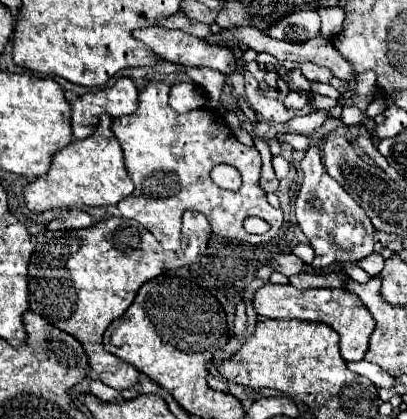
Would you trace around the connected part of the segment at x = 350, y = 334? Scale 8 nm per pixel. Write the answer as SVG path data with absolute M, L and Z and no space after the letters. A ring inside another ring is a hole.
M266 283L254 295L254 311L260 317L268 317L268 319L298 319L298 321L316 321L330 325L340 335L340 355L348 363L364 359L364 353L368 351L370 335L376 327L370 311L360 303L360 299L356 299L356 295L344 289L300 291L290 283L288 285Z

